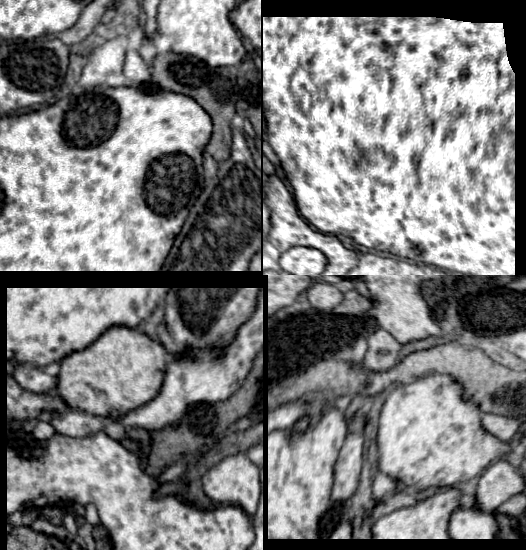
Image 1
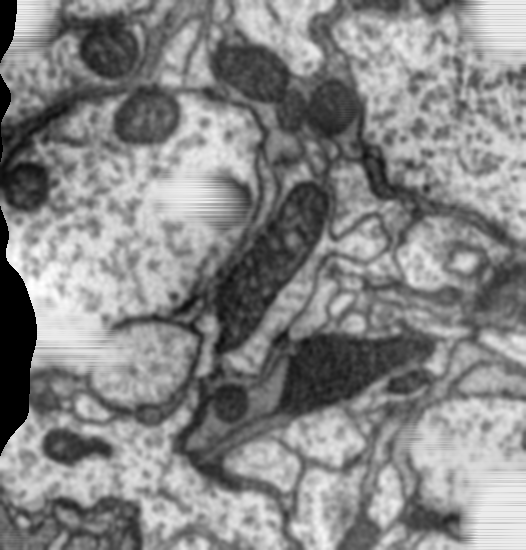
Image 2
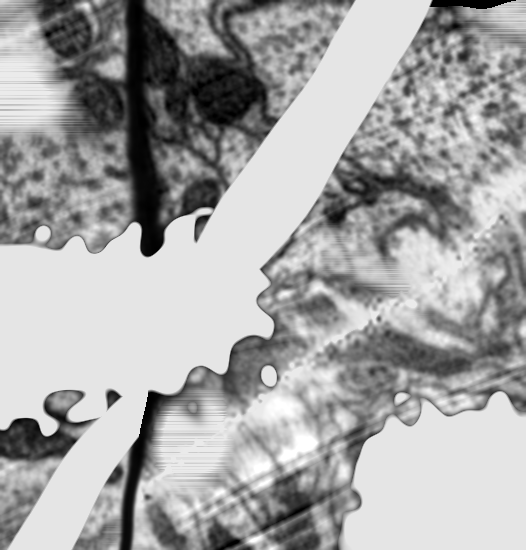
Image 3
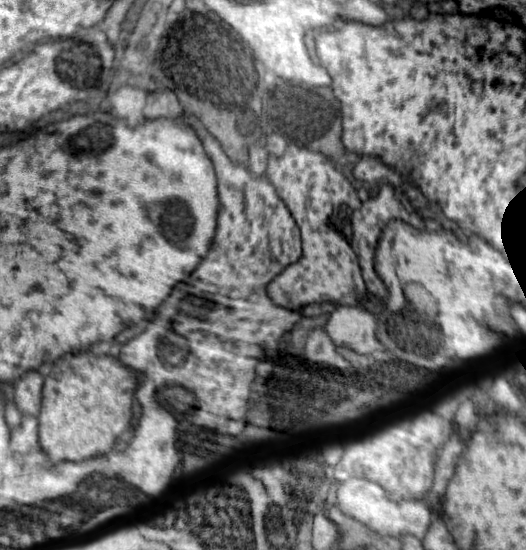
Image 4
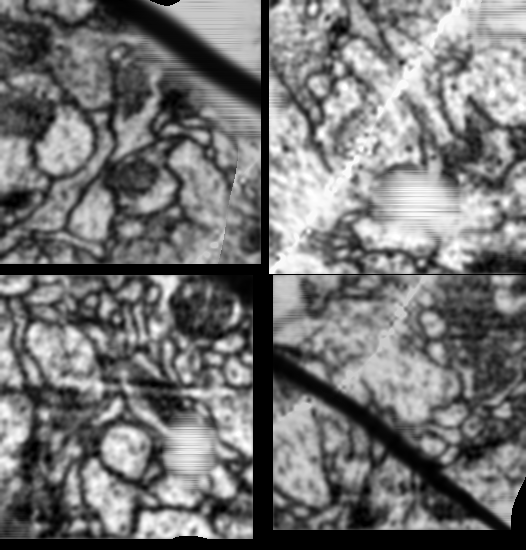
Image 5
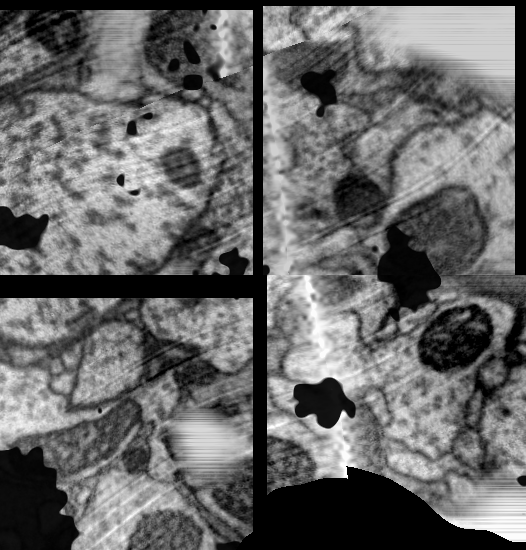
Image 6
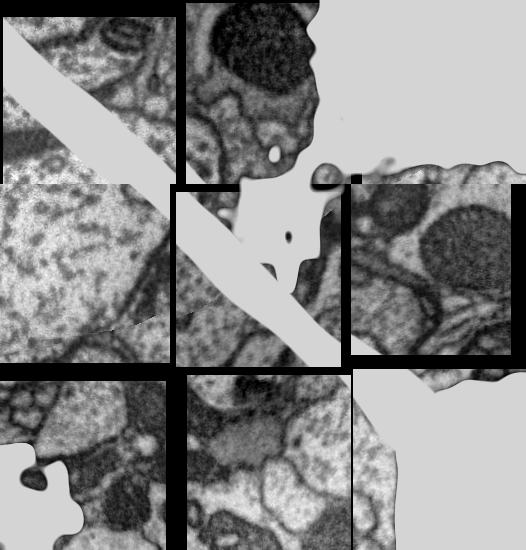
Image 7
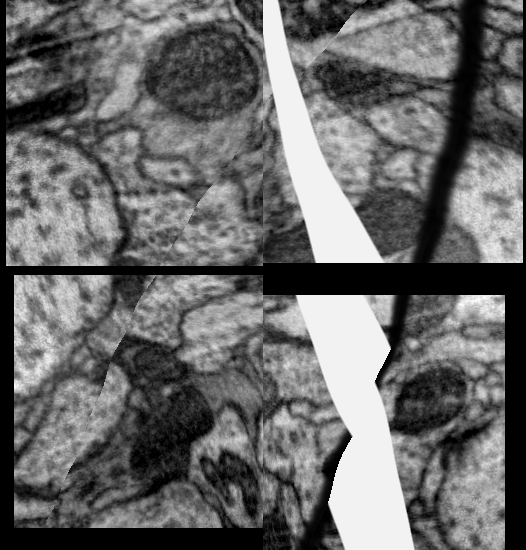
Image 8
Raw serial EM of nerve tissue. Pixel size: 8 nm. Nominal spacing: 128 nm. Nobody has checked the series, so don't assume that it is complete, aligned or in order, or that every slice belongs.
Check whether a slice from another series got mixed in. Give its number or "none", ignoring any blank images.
5

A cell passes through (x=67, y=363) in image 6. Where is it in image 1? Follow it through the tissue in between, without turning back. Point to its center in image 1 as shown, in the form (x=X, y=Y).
(x=31, y=379)

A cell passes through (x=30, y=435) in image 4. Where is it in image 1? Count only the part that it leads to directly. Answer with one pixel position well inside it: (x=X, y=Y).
(x=80, y=423)

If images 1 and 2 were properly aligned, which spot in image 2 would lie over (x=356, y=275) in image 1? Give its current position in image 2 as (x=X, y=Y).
(x=393, y=284)

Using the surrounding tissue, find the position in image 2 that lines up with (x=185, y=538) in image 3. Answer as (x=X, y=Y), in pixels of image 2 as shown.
(x=211, y=537)

